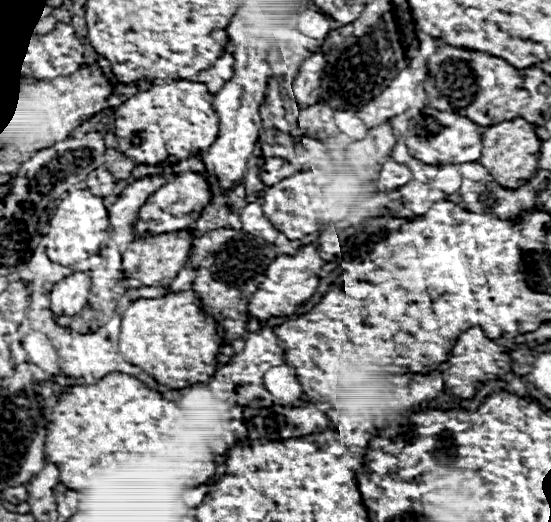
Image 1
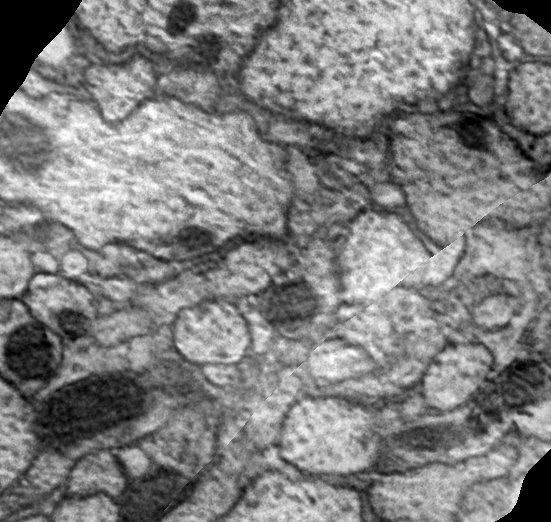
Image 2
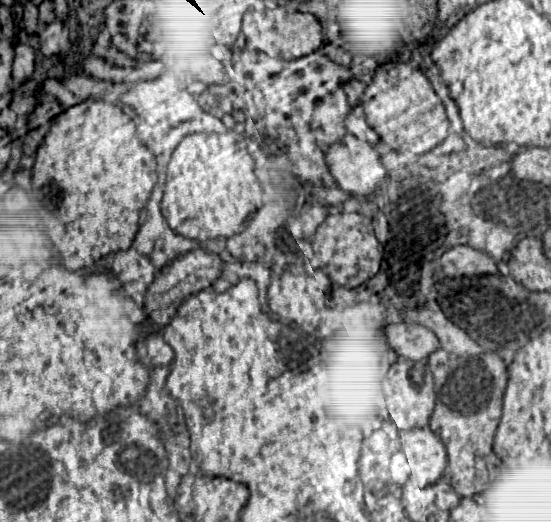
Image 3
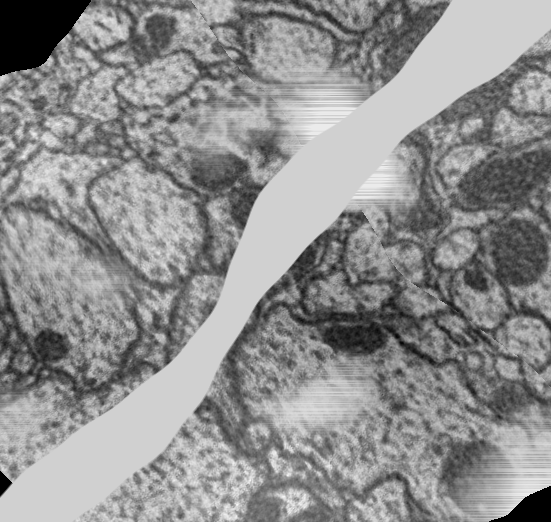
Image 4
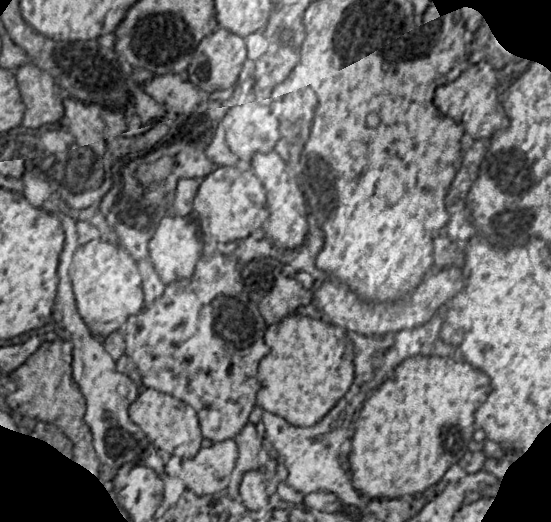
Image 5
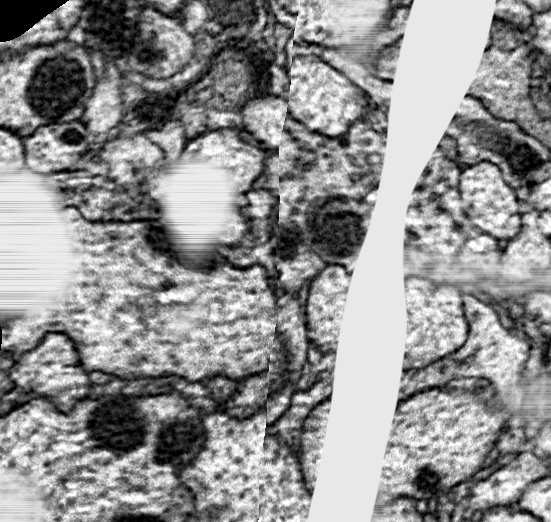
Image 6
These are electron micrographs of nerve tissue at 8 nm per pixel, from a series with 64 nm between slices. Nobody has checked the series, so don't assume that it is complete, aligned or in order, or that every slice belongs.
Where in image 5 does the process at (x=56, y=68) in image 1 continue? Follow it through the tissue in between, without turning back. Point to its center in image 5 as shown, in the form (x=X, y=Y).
(x=9, y=358)

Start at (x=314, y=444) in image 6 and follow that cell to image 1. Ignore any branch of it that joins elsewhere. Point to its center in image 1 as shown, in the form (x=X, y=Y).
(x=120, y=442)

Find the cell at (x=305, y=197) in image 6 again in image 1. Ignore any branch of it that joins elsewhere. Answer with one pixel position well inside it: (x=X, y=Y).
(x=155, y=260)

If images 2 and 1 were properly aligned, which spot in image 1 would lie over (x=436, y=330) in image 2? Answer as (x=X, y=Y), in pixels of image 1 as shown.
(x=113, y=260)

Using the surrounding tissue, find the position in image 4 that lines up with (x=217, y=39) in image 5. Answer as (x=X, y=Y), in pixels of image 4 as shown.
(x=501, y=304)

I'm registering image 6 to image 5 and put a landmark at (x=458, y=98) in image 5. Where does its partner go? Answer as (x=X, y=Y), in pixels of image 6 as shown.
(x=53, y=357)

